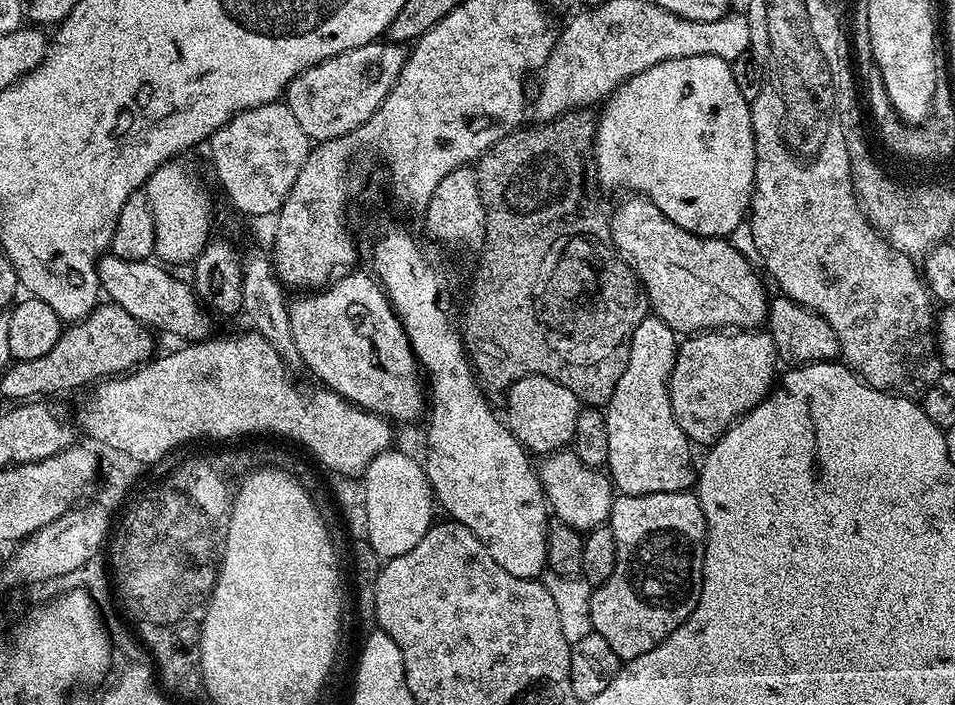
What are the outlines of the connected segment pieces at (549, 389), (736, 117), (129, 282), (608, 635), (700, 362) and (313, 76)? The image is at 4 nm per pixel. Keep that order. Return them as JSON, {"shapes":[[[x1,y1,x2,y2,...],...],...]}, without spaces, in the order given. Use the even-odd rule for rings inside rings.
{"shapes":[[[523,376,506,389,506,423,514,438,529,453,551,454,567,449,572,442,574,422,578,422,580,399,557,380,545,376]],[[695,56,694,58,674,58,656,66,650,66,648,70,642,70,637,76,631,76,626,83,613,89,610,96,603,101,604,109,598,112,596,121,596,138,594,141,594,176,600,179,604,188,628,188,629,193,644,196,670,222,682,226,682,230,690,230,699,236,718,236,728,238,740,222,749,215,752,207,752,187,754,186,754,174,756,173,756,147,754,146,754,134,752,133,752,109,749,101,738,94,738,86,734,86,734,74,732,65,722,58,713,56]],[[111,252,103,253,96,263,96,273,99,276,101,291,111,303,122,306,135,320,151,329,157,330,156,328,158,328,174,334,186,342,207,339,211,335,209,313,200,302,199,295,189,283,187,285,184,281,171,276,169,272,171,271,165,265,157,261,122,259]],[[695,491,659,492,645,496,617,495,612,501,610,527,614,534,616,561,614,574,606,582,595,585,590,598,592,630,602,638,621,662,627,662,654,650,694,610,702,590,704,573,704,540,708,537,708,523,702,514,700,497]],[[701,330,685,340,688,341,685,344,683,341,677,347,674,370,670,374,670,406,678,426,682,426,693,445,711,446,723,436,724,431,731,428,751,408,758,406,758,402,762,402,772,391,778,376,776,347,767,330]],[[373,42,366,46,358,46,346,50,342,54,334,54,306,70,302,70,286,89,286,103,290,114,294,114,298,126,306,133,309,141,319,142,322,140,333,140,339,136,347,136,350,132,355,132,362,122,374,114,374,110,380,108,380,103,390,94,394,82,404,65,406,48,403,44,395,42]]]}

